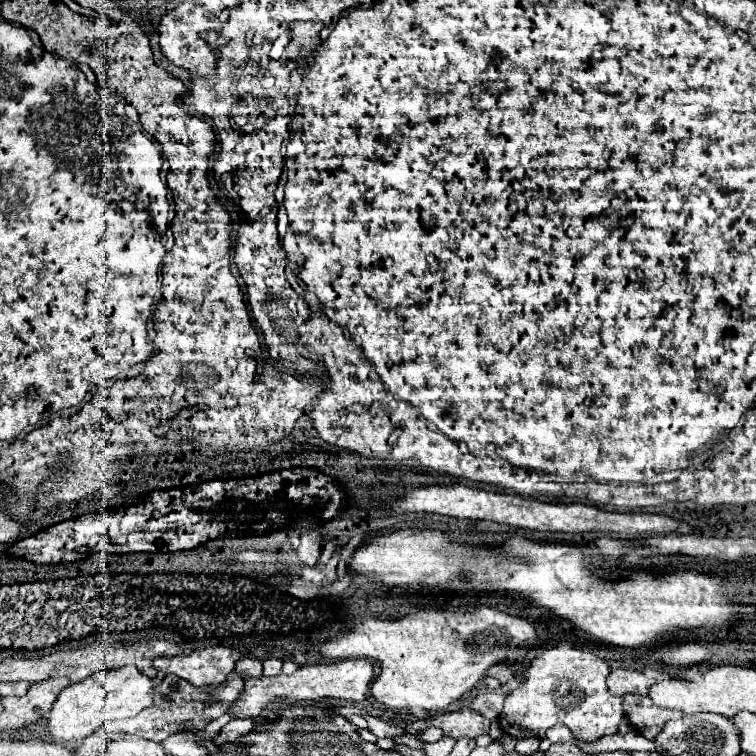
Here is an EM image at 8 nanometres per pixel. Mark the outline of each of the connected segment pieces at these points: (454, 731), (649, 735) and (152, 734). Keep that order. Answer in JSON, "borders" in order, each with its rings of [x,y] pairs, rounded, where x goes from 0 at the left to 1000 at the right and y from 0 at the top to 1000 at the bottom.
{"borders":[[[[607,938],[599,943],[586,943],[586,946],[573,946],[562,954],[549,954],[538,962],[541,972],[549,972],[557,964],[565,962],[581,962],[589,972],[597,972],[602,978],[610,975],[620,975],[620,978],[631,978],[634,972],[644,972],[647,970],[647,951],[636,948],[634,943],[623,940],[623,938]]],[[[827,919],[824,943],[832,951],[835,962],[858,980],[866,980],[866,975],[877,967],[882,954],[901,951],[901,946],[903,946],[893,938],[866,933],[856,919]]],[[[308,888],[302,893],[298,902],[291,906],[258,909],[258,906],[250,906],[247,901],[231,896],[231,893],[218,893],[216,901],[208,903],[208,909],[202,911],[202,933],[197,938],[187,940],[173,954],[155,954],[155,962],[163,970],[184,972],[189,978],[208,980],[208,983],[216,980],[218,975],[224,975],[226,970],[234,970],[234,964],[242,964],[242,962],[269,964],[276,954],[282,954],[290,946],[300,943],[300,927],[308,931],[316,922],[323,909],[323,897],[320,894],[320,890]]]]}

